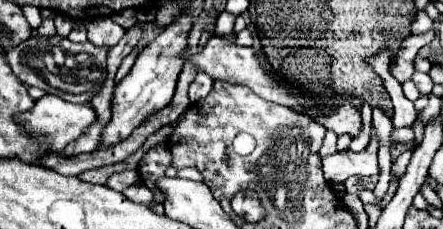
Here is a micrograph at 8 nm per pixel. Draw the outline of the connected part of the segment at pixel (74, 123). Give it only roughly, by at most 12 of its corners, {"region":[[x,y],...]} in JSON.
{"region":[[43,95],[17,117],[53,153],[77,139],[97,115],[89,103]]}

